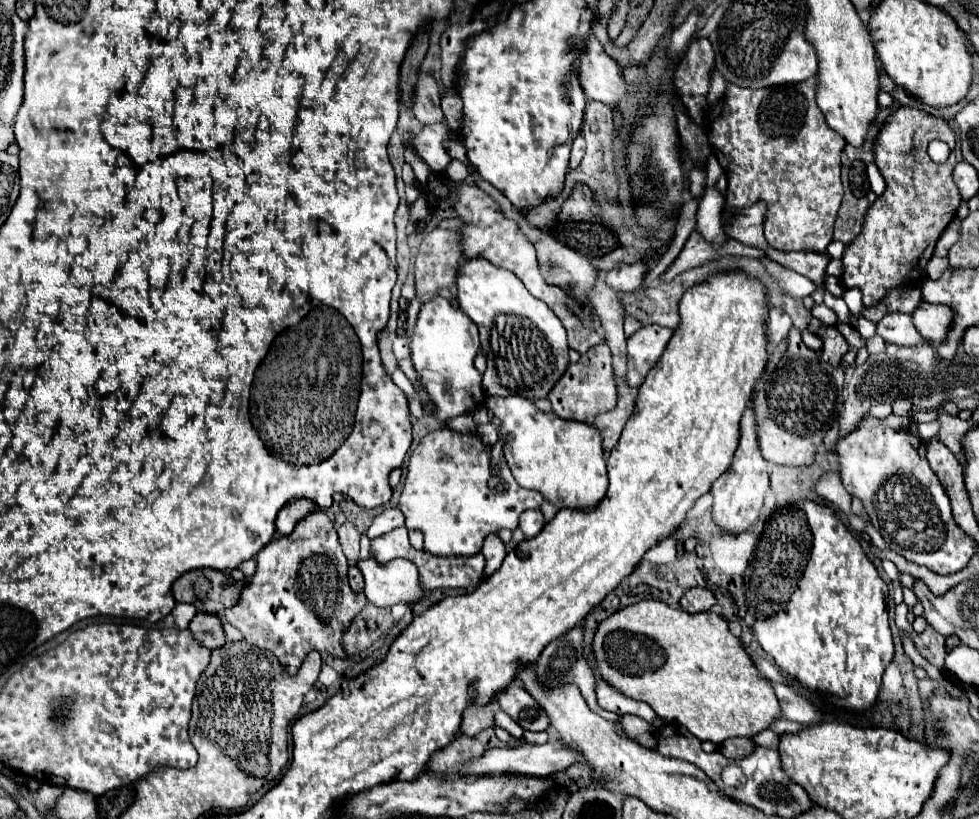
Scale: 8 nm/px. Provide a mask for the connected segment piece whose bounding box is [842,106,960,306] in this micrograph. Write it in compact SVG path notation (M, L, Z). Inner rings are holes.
M902 106L880 130L874 156L886 180L886 192L868 208L860 236L846 248L842 258L842 282L846 288L862 290L864 306L874 306L888 290L926 276L924 268L934 254L934 246L960 206L960 194L952 180L956 166L954 132L946 120L912 106ZM932 140L942 140L950 146L950 158L946 162L936 164L928 156L928 144Z

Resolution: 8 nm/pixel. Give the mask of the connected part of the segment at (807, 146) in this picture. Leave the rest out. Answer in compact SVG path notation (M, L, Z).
M816 78L802 84L762 90L726 84L724 98L710 108L708 128L710 144L714 146L712 154L716 154L728 178L726 204L730 208L744 208L764 200L768 204L764 236L772 248L784 252L826 252L842 202L840 154L846 142L824 122L824 114L816 104Z

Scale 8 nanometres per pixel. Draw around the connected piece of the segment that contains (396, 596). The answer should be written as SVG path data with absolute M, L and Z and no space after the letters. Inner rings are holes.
M374 558L360 560L358 568L364 574L364 594L378 608L388 608L398 602L414 604L426 596L418 582L418 568L410 560L396 558L388 564L378 564Z

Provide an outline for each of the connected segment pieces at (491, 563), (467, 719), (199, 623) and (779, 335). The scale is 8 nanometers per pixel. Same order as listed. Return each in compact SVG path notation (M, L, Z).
M488 534L486 540L484 540L484 546L482 546L482 554L486 558L482 578L488 578L490 574L494 574L500 568L502 560L506 556L506 546L502 544L502 540L496 534Z
M490 700L490 704L486 704L486 706L466 706L458 734L476 736L482 730L492 728L492 726L494 726L494 708L492 708L492 700Z
M198 612L190 622L190 630L210 650L222 648L224 642L226 642L226 636L224 636L224 630L222 630L222 620L220 620L218 614Z
M770 308L770 318L768 318L768 342L770 344L780 344L792 328L792 320L782 308Z

